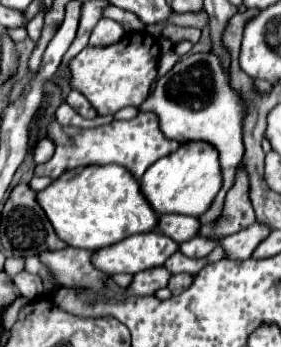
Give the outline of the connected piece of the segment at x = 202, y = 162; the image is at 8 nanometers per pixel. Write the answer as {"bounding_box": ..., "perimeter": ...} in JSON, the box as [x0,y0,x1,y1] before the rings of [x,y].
{"bounding_box":[141,141,221,217],"perimeter":[[[203,141],[181,145],[175,153],[151,165],[141,179],[141,193],[157,215],[181,213],[181,215],[199,217],[201,213],[209,209],[219,187],[221,187],[219,153],[215,151],[213,145],[203,143]]]}

